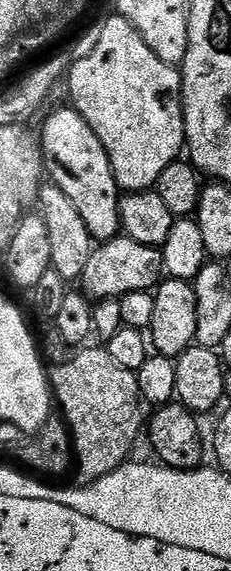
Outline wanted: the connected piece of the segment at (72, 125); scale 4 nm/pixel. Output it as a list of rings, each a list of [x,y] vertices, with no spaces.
[[[58,109],[47,119],[42,129],[42,145],[47,155],[66,172],[66,178],[60,181],[62,190],[68,199],[72,199],[76,211],[80,211],[80,219],[84,219],[95,242],[111,241],[113,237],[119,236],[122,229],[120,190],[108,151],[104,151],[104,143],[100,143],[96,131],[92,131],[77,109]]]

